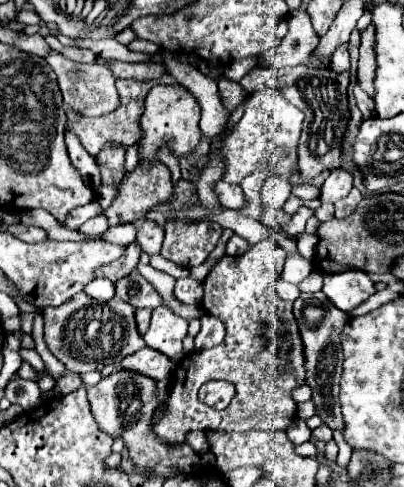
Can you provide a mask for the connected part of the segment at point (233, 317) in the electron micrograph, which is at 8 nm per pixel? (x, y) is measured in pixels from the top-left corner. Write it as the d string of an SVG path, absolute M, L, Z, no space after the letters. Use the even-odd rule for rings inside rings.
M268 237L260 243L256 243L250 251L246 251L240 257L222 257L216 267L208 273L204 279L204 299L202 307L228 323L226 339L210 349L188 353L172 371L172 395L168 401L168 413L162 417L154 431L164 441L178 441L182 443L188 431L206 431L206 429L222 429L222 431L274 431L274 429L288 429L296 415L296 401L292 399L292 389L298 387L304 381L304 353L302 353L302 341L298 339L298 325L292 315L292 303L282 301L278 295L268 299L268 275L282 275L286 261L286 251L280 247L276 237ZM286 349L286 363L280 357L280 353ZM212 379L224 379L236 385L236 397L232 399L230 407L224 411L210 409L208 405L198 401L198 389L202 383Z

